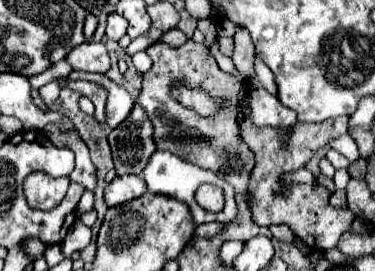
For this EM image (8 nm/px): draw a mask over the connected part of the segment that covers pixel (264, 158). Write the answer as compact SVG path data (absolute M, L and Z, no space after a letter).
M348 115L342 119L326 119L322 123L296 123L290 127L290 139L282 143L278 139L278 129L272 127L256 127L246 117L242 123L242 139L254 151L256 165L250 175L248 185L248 209L252 211L252 221L256 225L288 225L294 235L314 251L328 251L338 245L338 239L344 231L350 229L356 215L346 209L336 209L330 205L330 191L322 185L290 185L286 189L280 187L280 175L286 171L296 171L306 165L306 161L330 139L336 139L348 131Z

